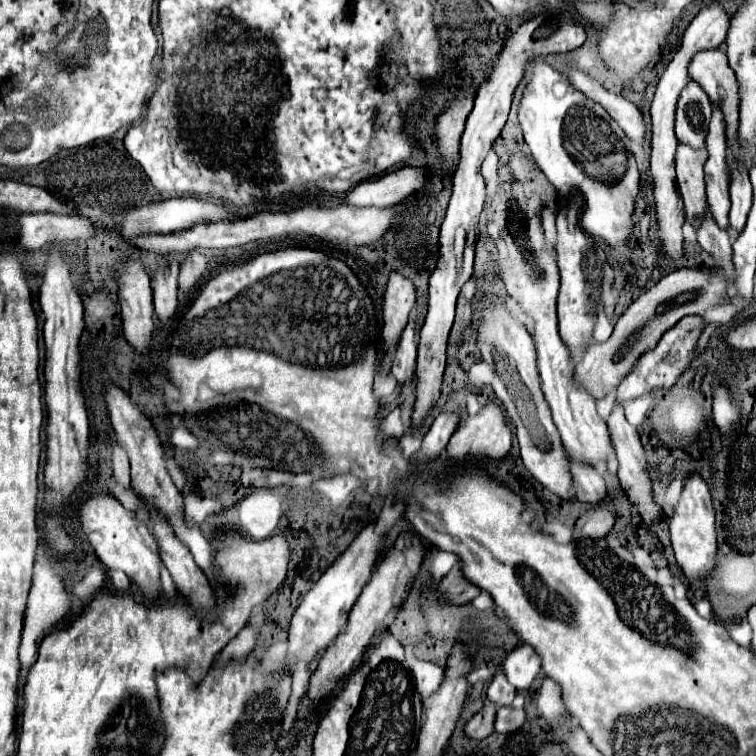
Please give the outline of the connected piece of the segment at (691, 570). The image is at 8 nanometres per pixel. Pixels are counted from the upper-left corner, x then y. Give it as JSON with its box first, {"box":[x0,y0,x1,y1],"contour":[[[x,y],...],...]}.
{"box":[669,474,717,580],"contour":[[[691,474],[685,480],[679,502],[673,514],[669,516],[669,532],[671,532],[671,544],[675,550],[675,558],[679,566],[683,568],[685,576],[689,580],[699,580],[707,576],[715,566],[717,534],[715,534],[715,510],[711,504],[711,492],[709,492],[707,482],[701,478],[701,474]]]}

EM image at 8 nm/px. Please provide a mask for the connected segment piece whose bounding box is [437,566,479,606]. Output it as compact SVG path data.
M453 566L451 572L437 584L437 592L441 598L445 598L449 604L467 604L471 602L477 594L479 594L479 588L473 586L471 582L467 582L461 574L461 568L459 566Z

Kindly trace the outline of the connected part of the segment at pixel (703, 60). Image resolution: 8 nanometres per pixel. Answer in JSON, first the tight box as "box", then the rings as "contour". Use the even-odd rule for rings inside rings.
{"box":[689,48,737,148],"contour":[[[721,48],[697,52],[689,64],[689,76],[699,82],[699,86],[707,92],[711,102],[719,104],[725,120],[727,120],[727,144],[733,148],[737,144],[735,130],[737,130],[737,80],[727,64],[725,52]]]}

